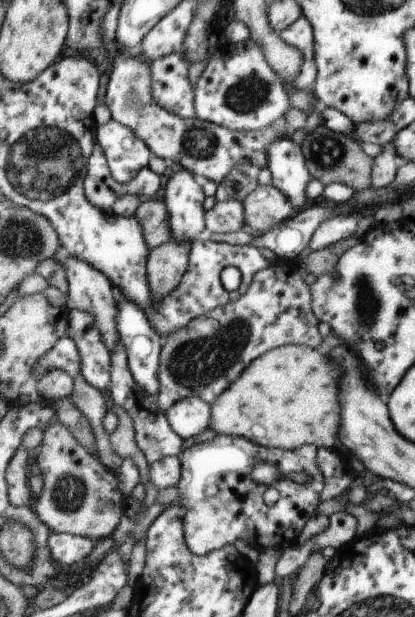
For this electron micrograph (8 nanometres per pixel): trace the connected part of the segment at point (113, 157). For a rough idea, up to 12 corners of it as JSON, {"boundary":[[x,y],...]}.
{"boundary":[[114,119],[96,140],[122,184],[155,156],[143,139]]}

